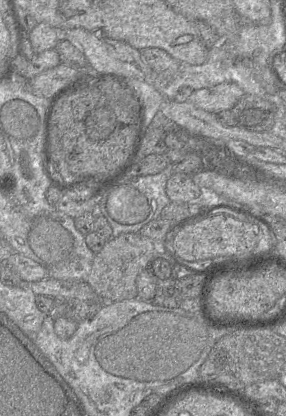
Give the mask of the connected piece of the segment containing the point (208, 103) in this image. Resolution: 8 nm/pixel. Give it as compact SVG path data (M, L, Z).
M220 83L193 91L188 100L197 107L216 114L223 110L231 110L243 94L243 89L236 83Z

